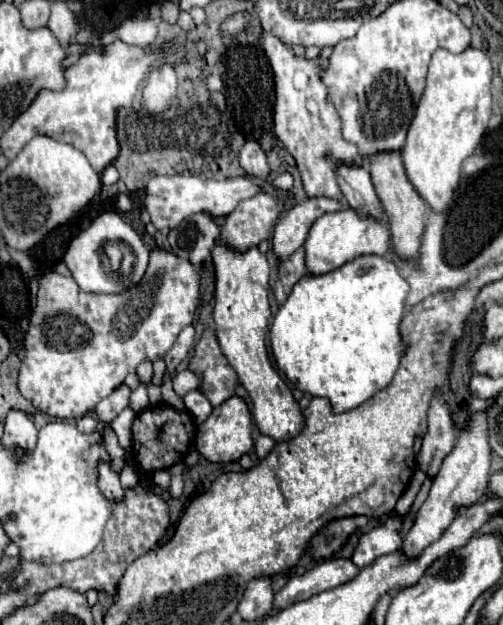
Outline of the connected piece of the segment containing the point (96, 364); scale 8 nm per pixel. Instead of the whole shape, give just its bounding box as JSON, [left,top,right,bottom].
[18,248,200,420]

